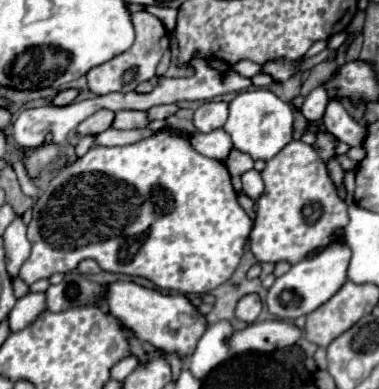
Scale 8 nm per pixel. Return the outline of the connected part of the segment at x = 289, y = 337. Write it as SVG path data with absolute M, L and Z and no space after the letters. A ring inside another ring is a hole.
M282 320L256 322L256 324L246 326L244 330L234 332L234 336L230 338L230 350L234 354L250 352L250 350L274 352L274 350L296 344L302 334L304 330L292 322L282 322Z

